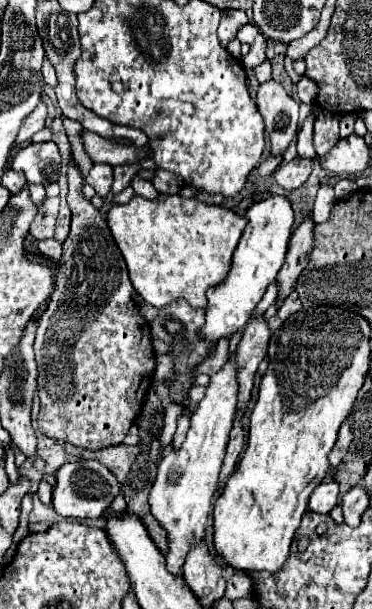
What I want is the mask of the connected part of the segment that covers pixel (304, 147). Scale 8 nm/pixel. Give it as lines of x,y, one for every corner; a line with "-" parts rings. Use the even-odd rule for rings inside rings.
310,115
300,133
298,133
298,157
308,157
312,159
316,153
314,153
314,147
312,147
312,125
314,125
314,115

